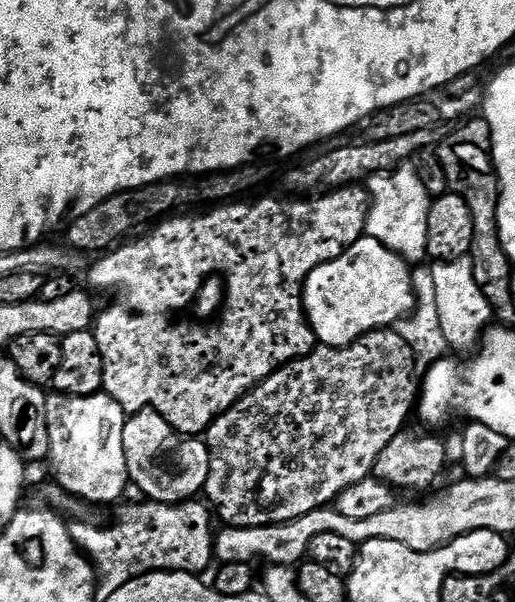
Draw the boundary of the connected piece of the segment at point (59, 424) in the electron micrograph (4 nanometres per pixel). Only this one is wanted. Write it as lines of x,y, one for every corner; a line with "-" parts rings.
50,393
47,397
47,432
49,433
48,465
53,465
56,485
65,491
86,498
89,502
120,503
125,494
125,486
130,485
127,472
127,456
123,452
123,428
127,415
123,407
110,394
100,393
91,396

